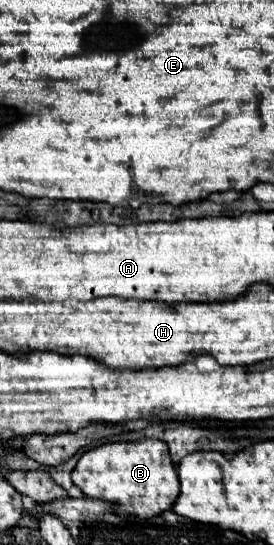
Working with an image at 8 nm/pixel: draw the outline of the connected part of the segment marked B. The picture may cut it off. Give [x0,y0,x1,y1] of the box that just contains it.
[71,438,179,518]

